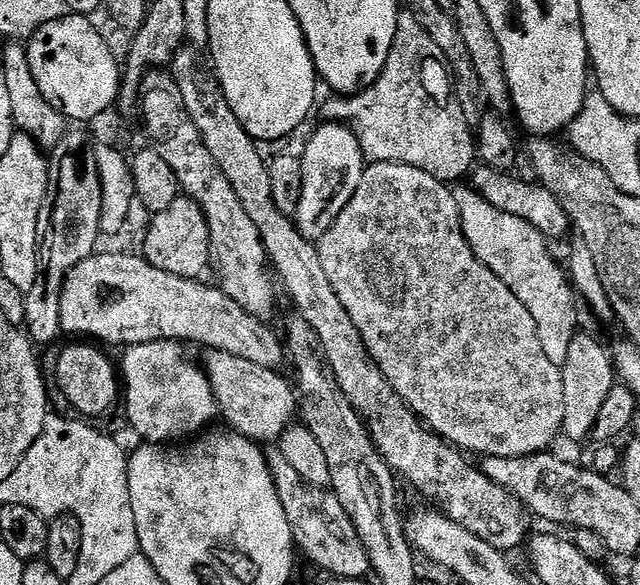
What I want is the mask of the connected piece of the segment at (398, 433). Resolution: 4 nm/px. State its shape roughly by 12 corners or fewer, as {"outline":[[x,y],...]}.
{"outline":[[199,52],[172,74],[208,153],[399,480],[496,550],[530,512],[427,430],[366,352],[317,246]]}

